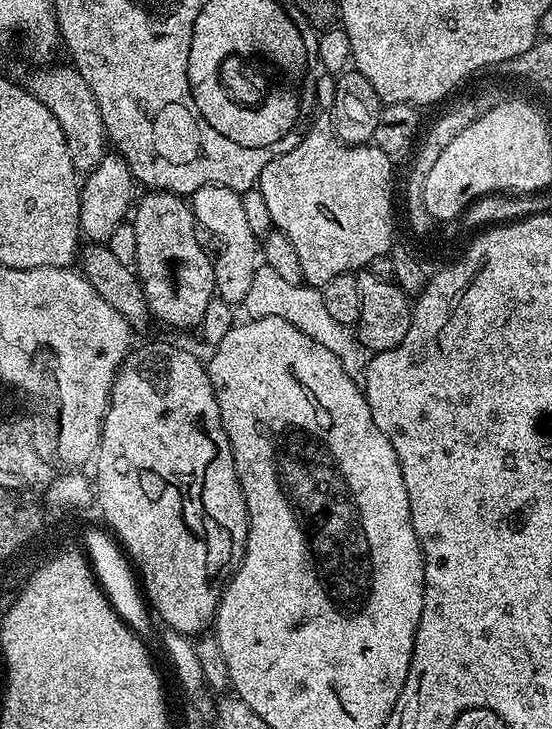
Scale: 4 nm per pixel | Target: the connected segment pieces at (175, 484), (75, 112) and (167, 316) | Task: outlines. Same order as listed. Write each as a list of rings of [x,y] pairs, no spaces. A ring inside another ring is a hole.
[[[144,344],[133,347],[124,359],[117,373],[116,384],[112,388],[112,400],[108,403],[108,413],[104,416],[104,429],[100,435],[100,449],[96,451],[94,465],[94,504],[104,515],[111,535],[118,541],[128,559],[134,565],[139,579],[142,581],[143,595],[147,603],[160,611],[165,625],[189,638],[199,637],[209,631],[216,619],[216,611],[220,605],[220,593],[225,583],[232,578],[240,560],[244,557],[244,547],[248,537],[248,507],[240,479],[234,466],[234,454],[230,446],[230,438],[222,426],[222,418],[218,410],[218,398],[214,394],[214,386],[208,377],[208,369],[203,359],[199,360],[192,352],[184,348],[175,348],[172,344]]]
[[[74,66],[52,67],[29,67],[27,69],[29,72],[25,74],[24,80],[22,79],[22,87],[31,96],[38,98],[38,102],[42,102],[42,106],[46,106],[46,110],[50,110],[54,118],[58,118],[58,126],[62,126],[66,146],[70,150],[70,158],[74,162],[77,173],[90,173],[94,170],[94,166],[98,166],[98,162],[102,162],[110,144],[108,135],[104,133],[98,102],[94,102],[94,94],[90,94],[90,86],[86,86],[86,78],[82,78],[78,69]]]
[[[147,191],[135,203],[130,223],[135,232],[134,270],[143,286],[149,311],[156,317],[176,328],[197,327],[206,312],[206,307],[215,297],[214,262],[198,240],[198,225],[191,205],[181,196],[166,191]]]

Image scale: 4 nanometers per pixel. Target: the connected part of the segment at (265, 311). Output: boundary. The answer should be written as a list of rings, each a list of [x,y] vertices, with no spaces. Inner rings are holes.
[[[267,266],[256,269],[250,290],[242,303],[242,308],[248,311],[247,315],[253,320],[258,318],[282,318],[290,322],[290,326],[298,326],[302,334],[310,334],[320,345],[326,346],[334,358],[338,358],[340,365],[350,374],[350,378],[359,385],[363,385],[366,366],[370,359],[370,353],[366,346],[357,338],[355,331],[349,325],[337,322],[326,311],[326,301],[322,298],[320,288],[309,286],[305,283],[291,284],[286,278],[280,277],[277,272]]]

